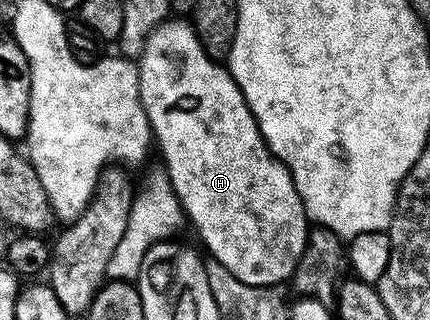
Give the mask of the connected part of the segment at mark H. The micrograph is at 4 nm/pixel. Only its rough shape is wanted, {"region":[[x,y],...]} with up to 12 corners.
{"region":[[188,21],[138,63],[190,226],[249,286],[309,221],[237,82]]}

